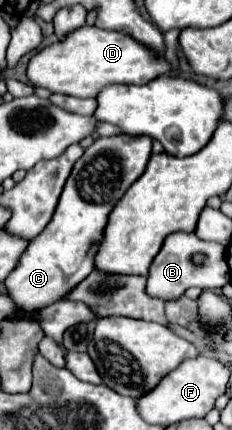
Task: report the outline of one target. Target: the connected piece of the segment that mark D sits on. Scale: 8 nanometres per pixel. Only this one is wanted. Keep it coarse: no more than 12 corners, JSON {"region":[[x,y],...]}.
{"region":[[84,25],[30,59],[34,87],[94,97],[170,65],[124,33]]}

